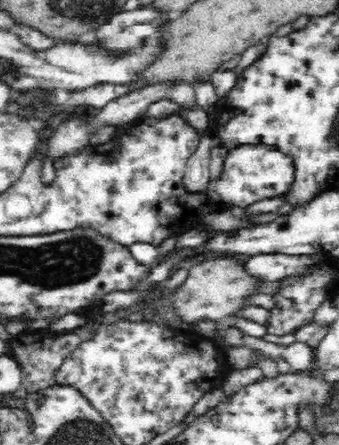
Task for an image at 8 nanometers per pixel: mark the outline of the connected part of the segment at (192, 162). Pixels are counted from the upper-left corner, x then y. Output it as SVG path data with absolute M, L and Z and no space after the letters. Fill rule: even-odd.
M206 132L201 134L199 147L188 159L183 173L182 184L189 195L199 196L207 191L210 183L211 150L217 147L222 148L221 140L218 137L210 137L210 134Z

